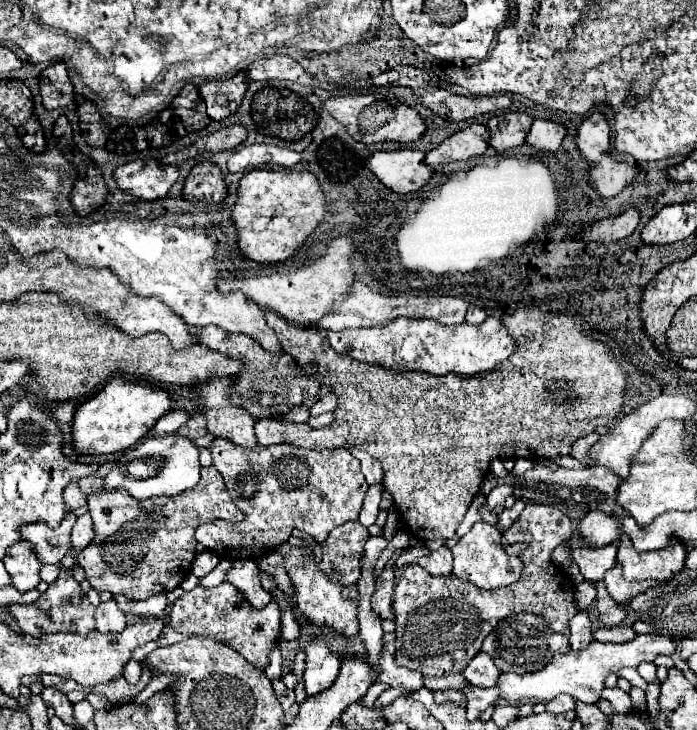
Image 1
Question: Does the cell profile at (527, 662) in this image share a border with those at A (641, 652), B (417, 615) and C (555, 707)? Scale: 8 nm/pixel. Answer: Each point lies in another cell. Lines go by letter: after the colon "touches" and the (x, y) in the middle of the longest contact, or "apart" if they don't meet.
A: touches (537, 669)
B: touches (529, 612)
C: apart

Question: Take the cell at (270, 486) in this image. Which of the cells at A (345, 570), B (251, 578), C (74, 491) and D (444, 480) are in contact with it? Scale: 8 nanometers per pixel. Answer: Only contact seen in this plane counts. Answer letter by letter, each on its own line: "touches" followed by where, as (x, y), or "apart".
A: touches (335, 527)
B: touches (244, 558)
C: apart
D: touches (302, 447)

